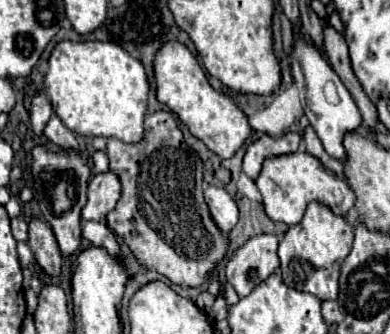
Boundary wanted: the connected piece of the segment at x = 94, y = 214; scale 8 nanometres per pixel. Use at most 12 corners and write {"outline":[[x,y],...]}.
{"outline":[[114,173],[94,175],[82,221],[104,221],[120,197]]}

